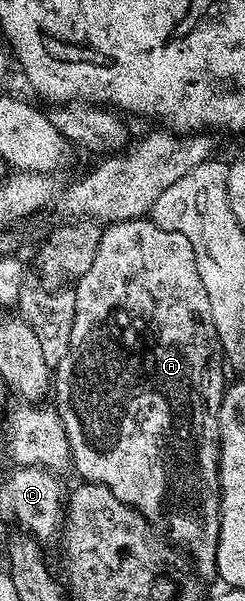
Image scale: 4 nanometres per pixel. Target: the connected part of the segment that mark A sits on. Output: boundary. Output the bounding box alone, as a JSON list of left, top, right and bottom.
[52,217,228,579]

